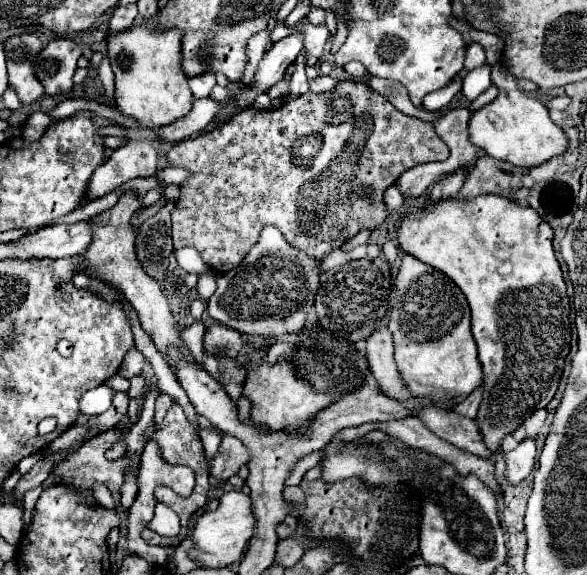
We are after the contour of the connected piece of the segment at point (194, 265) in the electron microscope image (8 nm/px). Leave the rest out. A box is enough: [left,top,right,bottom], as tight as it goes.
[174,247,216,277]

